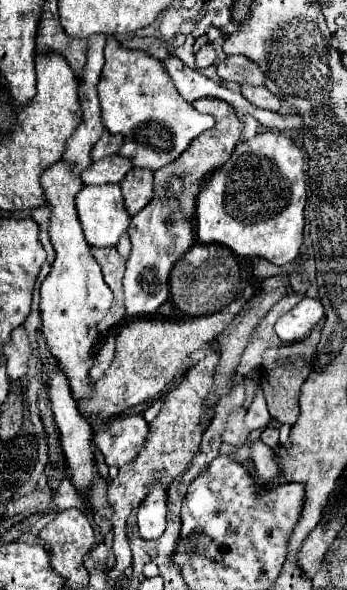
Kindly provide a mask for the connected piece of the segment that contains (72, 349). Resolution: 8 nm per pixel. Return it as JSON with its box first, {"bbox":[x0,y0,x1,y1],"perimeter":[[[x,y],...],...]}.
{"bbox":[41,163,113,399],"perimeter":[[[53,163],[41,175],[41,187],[45,201],[51,207],[49,219],[49,239],[55,249],[55,261],[51,273],[41,283],[41,319],[43,335],[47,339],[49,351],[59,361],[59,367],[67,373],[71,391],[75,399],[85,399],[91,395],[89,369],[93,365],[93,347],[97,339],[97,323],[105,317],[111,307],[113,295],[103,281],[101,267],[95,263],[91,249],[83,237],[83,229],[75,211],[75,193],[83,187],[79,175],[73,171],[71,163]]]}

